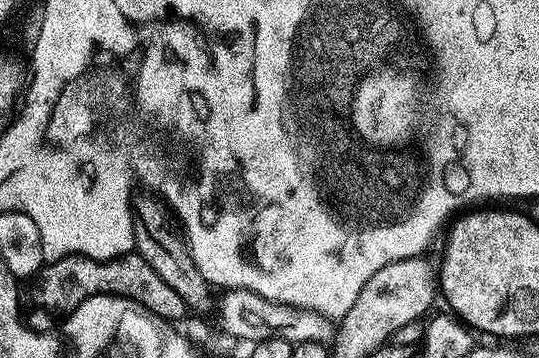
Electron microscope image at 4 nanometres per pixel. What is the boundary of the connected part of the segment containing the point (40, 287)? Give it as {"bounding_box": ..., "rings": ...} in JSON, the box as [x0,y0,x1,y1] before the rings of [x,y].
{"bounding_box":[34,252,189,324],"rings":[[[137,252],[122,254],[119,258],[108,258],[100,260],[98,258],[87,258],[83,254],[70,254],[56,262],[48,261],[38,274],[34,275],[35,299],[34,305],[44,306],[52,312],[70,312],[75,310],[89,296],[117,296],[118,298],[128,298],[141,308],[153,312],[159,318],[164,318],[166,322],[172,324],[182,323],[182,318],[189,314],[185,300],[177,296],[174,288],[169,288],[153,268]]]}

